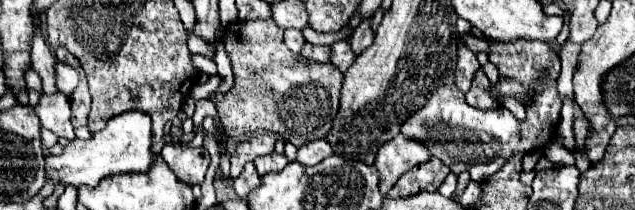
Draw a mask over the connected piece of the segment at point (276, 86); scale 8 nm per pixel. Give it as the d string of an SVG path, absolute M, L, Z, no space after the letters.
M253 20L249 24L233 22L225 30L225 48L235 80L227 94L215 94L215 108L231 138L267 130L285 142L303 146L325 138L331 130L333 118L339 112L343 74L331 62L319 64L289 52L283 32L285 30L273 24L273 20Z

